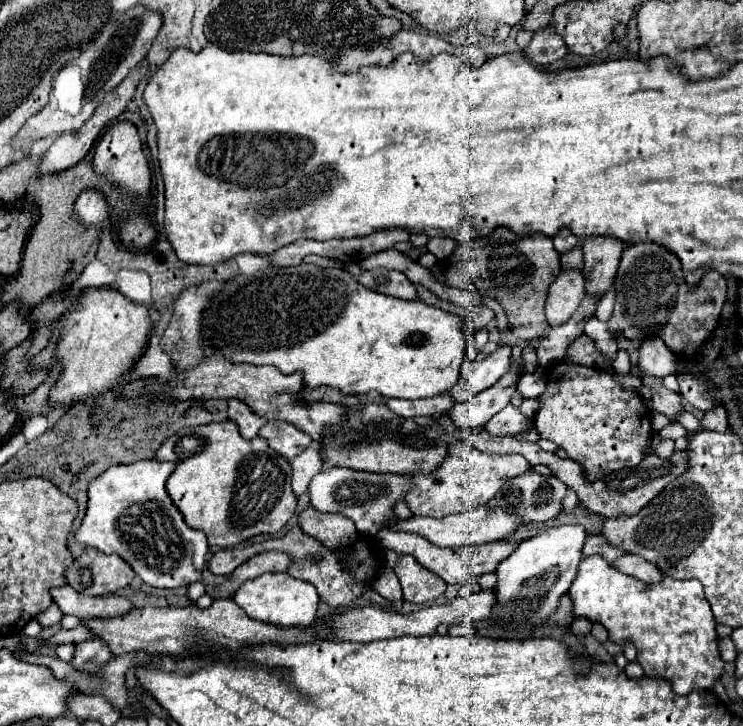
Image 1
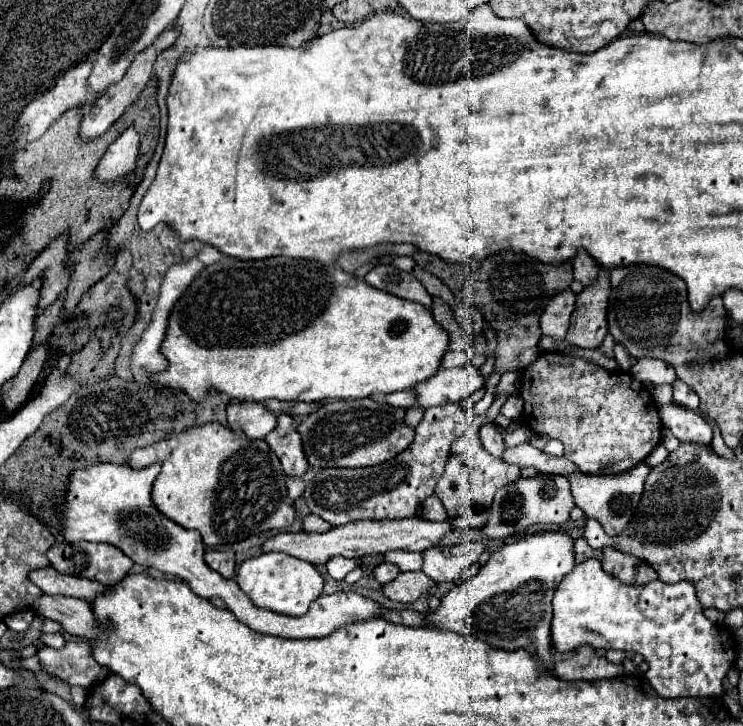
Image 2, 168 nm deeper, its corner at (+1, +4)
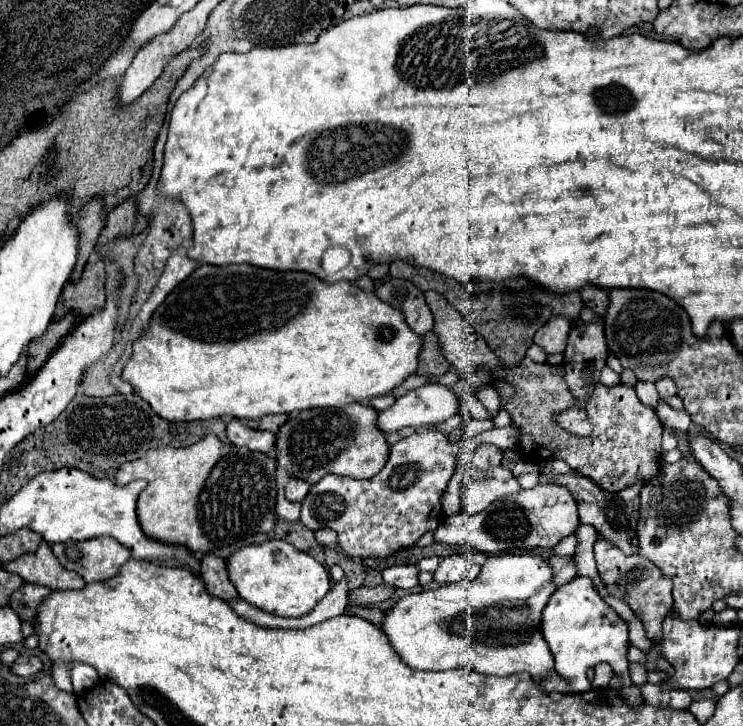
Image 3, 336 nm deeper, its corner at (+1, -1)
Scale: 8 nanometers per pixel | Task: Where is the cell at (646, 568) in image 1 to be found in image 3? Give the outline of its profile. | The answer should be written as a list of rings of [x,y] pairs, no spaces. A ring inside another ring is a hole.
[[[599,538],[595,542],[595,562],[597,562],[599,578],[605,582],[609,594],[625,600],[633,612],[641,612],[637,616],[643,620],[647,636],[651,640],[659,638],[663,616],[667,616],[669,610],[673,608],[671,582],[665,576],[661,576],[659,568],[655,568],[655,564],[651,564],[651,560],[647,560],[639,554],[625,556],[619,548],[615,548],[613,544],[607,544],[607,540],[603,540],[603,538]]]

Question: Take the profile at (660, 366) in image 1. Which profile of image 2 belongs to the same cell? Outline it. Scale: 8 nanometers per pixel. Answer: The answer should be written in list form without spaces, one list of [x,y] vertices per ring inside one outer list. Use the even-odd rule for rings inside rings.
[[[639,359],[633,369],[631,375],[639,381],[651,381],[655,385],[663,385],[663,383],[673,383],[675,381],[675,369],[671,369],[665,361],[659,359]]]

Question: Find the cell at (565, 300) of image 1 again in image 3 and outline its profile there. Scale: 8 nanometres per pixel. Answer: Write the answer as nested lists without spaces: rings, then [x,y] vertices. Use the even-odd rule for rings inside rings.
[[[553,316],[547,324],[543,324],[543,328],[539,328],[533,340],[547,354],[557,354],[565,350],[569,330],[571,330],[571,322],[565,316]]]

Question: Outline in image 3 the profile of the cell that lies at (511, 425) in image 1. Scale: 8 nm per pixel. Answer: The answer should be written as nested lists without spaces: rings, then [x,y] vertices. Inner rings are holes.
[[[479,444],[475,448],[475,458],[473,458],[473,466],[475,468],[491,468],[491,466],[499,466],[503,460],[503,450],[493,446],[493,444]]]

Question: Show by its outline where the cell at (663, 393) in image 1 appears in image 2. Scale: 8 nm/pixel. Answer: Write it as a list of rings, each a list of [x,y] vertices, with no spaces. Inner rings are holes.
[[[667,403],[659,407],[659,415],[663,425],[681,441],[681,443],[707,443],[711,445],[713,431],[709,423],[697,415],[695,411],[687,411],[683,407],[675,407],[675,403]]]

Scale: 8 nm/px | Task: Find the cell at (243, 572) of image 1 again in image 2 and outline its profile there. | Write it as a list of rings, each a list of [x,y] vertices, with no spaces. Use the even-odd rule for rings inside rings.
[[[421,517],[411,519],[397,519],[397,521],[355,521],[341,527],[331,527],[325,533],[279,533],[265,541],[263,551],[283,551],[313,565],[325,565],[329,557],[343,555],[343,557],[367,557],[367,555],[385,555],[387,551],[403,549],[403,551],[425,551],[433,547],[451,525],[447,521],[435,523]]]

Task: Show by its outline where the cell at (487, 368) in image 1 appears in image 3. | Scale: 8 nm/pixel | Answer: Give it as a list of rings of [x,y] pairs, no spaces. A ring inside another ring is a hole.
[[[425,384],[397,398],[395,404],[379,412],[379,428],[385,434],[401,430],[405,426],[423,426],[443,422],[459,412],[457,394],[443,384]]]

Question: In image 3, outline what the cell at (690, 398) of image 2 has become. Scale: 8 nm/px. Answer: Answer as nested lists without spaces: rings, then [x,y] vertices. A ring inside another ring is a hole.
[[[659,402],[655,412],[657,412],[659,420],[673,430],[689,430],[689,426],[691,426],[691,416],[685,410],[675,410],[665,402]]]

